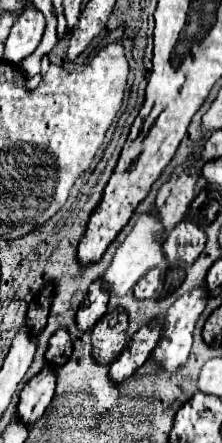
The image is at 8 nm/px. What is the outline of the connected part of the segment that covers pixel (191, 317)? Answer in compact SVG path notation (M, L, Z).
M200 286L178 298L176 304L166 312L164 330L158 346L152 350L152 358L161 361L166 372L174 374L186 364L192 346L192 330L206 302L206 292Z

